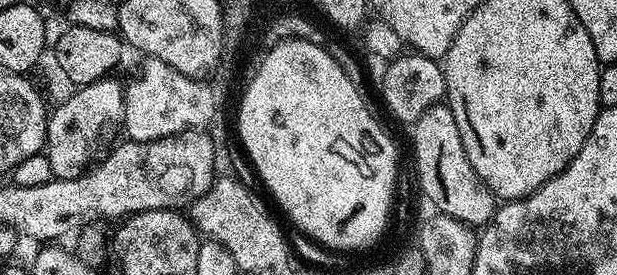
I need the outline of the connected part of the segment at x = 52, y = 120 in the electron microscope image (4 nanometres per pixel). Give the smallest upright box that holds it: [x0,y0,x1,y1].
[44,76,126,180]

